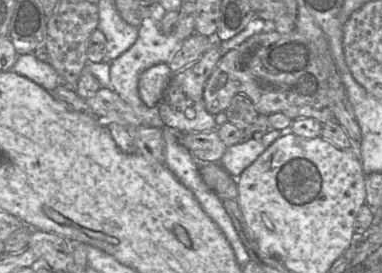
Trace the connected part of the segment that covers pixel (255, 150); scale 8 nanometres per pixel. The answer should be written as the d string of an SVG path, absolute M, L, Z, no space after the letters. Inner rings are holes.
M291 128L269 130L259 138L229 146L220 161L221 165L233 178L239 178L274 141L291 133Z

